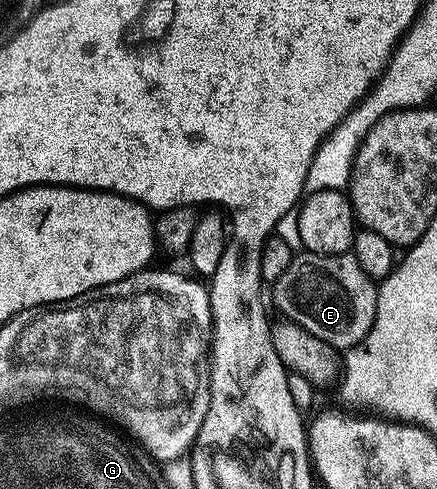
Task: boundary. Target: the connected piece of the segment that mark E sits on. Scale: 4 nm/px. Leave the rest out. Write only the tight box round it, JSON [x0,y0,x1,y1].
[271,252,378,350]

